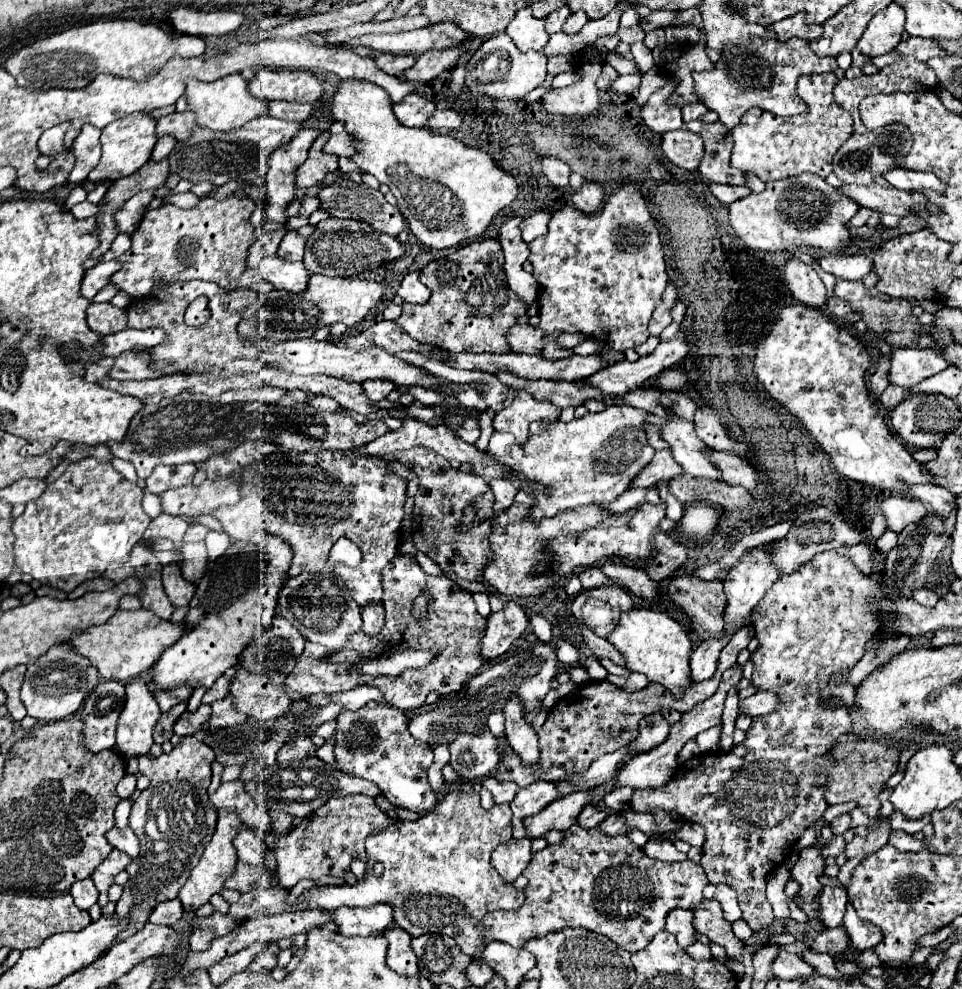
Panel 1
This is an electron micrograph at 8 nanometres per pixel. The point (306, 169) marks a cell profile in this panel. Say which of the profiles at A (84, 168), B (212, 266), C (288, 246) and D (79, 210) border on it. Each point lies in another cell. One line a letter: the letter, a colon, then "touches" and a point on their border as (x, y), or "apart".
A: apart
B: apart
C: apart
D: apart

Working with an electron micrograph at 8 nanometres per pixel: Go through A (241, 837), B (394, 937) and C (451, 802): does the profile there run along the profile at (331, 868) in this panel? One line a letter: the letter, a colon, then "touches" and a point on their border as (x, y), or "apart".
A: touches (264, 842)
B: apart
C: touches (372, 834)

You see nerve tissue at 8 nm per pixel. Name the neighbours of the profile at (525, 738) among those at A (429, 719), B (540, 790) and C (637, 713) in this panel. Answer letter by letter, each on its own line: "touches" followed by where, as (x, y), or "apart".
A: touches (519, 698)
B: apart
C: touches (520, 756)

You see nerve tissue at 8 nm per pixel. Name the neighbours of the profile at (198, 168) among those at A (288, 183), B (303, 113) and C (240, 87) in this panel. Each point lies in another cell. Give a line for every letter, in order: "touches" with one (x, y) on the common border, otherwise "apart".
A: touches (286, 142)
B: touches (285, 119)
C: touches (230, 129)

